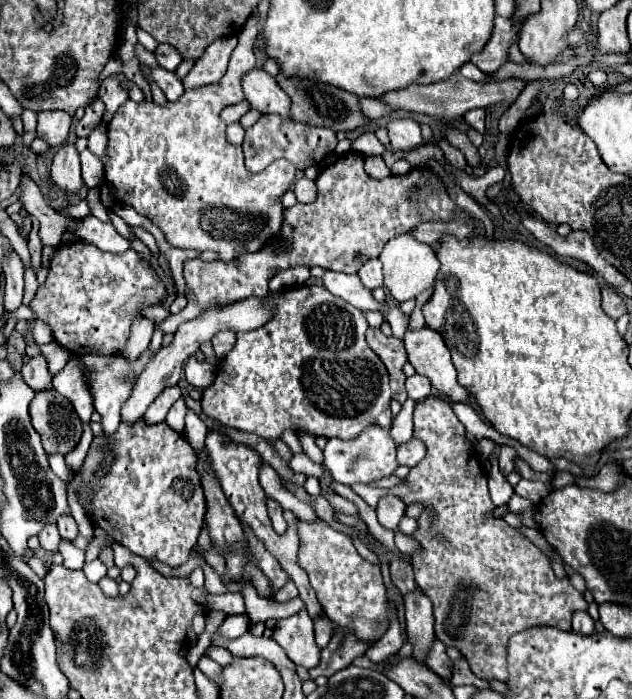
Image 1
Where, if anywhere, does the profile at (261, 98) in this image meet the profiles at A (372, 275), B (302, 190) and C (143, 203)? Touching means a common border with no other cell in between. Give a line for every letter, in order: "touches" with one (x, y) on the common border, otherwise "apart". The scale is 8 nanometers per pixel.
A: apart
B: apart
C: touches (241, 83)

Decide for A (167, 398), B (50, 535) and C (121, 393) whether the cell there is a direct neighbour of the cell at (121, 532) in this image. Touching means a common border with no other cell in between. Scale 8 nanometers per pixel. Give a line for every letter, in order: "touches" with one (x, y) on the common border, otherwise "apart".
A: touches (151, 424)
B: apart
C: touches (115, 431)

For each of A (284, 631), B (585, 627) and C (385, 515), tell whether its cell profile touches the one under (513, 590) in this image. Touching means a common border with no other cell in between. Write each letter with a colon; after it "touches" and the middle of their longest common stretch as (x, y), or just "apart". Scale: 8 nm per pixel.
A: apart
B: touches (572, 617)
C: touches (391, 494)

